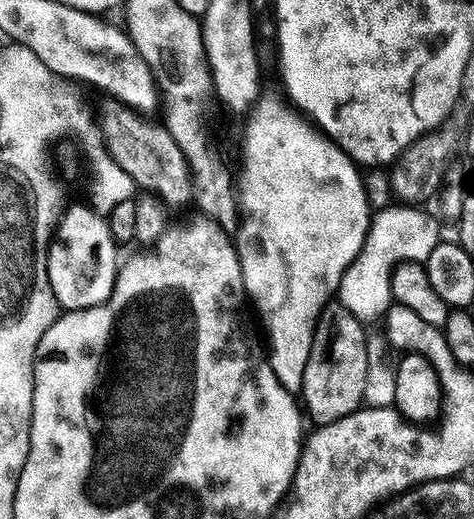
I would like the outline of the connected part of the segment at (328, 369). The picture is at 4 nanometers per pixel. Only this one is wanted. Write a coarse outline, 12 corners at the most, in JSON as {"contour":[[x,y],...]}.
{"contour":[[340,303],[321,310],[299,394],[314,426],[362,408],[369,349]]}

